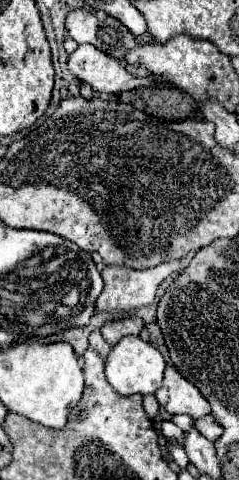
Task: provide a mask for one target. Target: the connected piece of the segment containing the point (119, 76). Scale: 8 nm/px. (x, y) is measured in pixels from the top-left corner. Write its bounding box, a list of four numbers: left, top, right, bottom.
[68,45,168,93]

